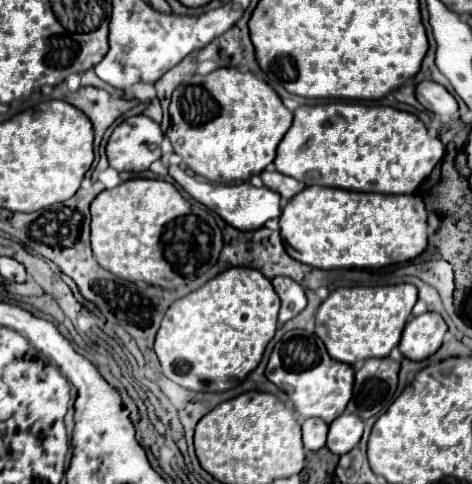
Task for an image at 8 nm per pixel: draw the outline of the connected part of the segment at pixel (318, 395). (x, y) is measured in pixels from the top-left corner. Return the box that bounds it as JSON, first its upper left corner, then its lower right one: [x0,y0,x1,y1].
[265,330,355,424]

